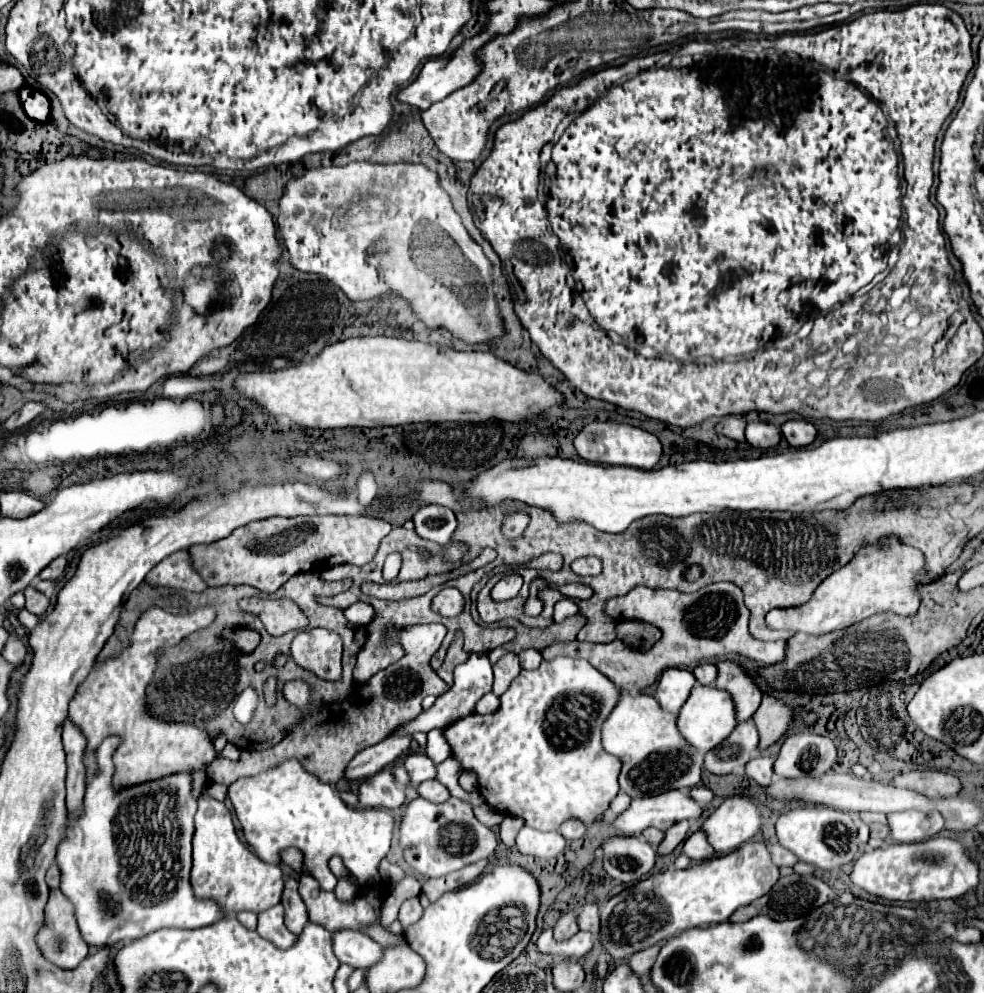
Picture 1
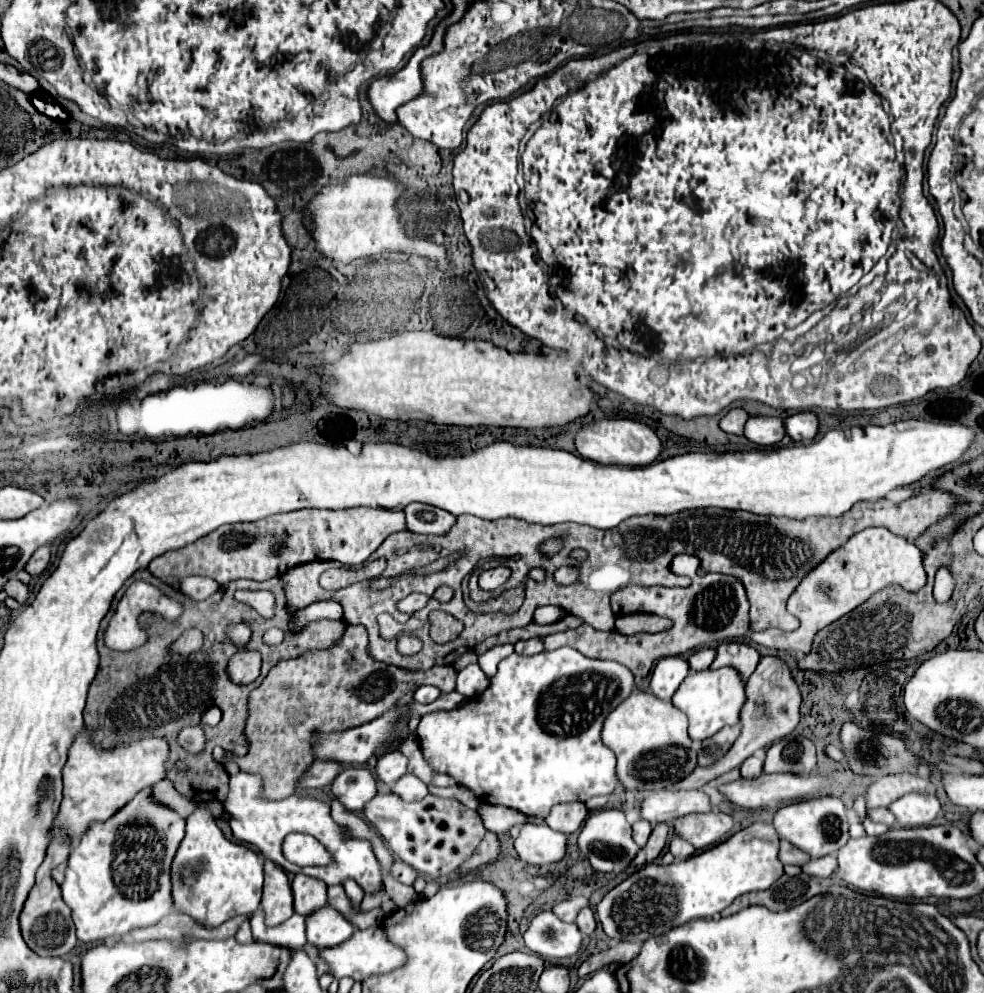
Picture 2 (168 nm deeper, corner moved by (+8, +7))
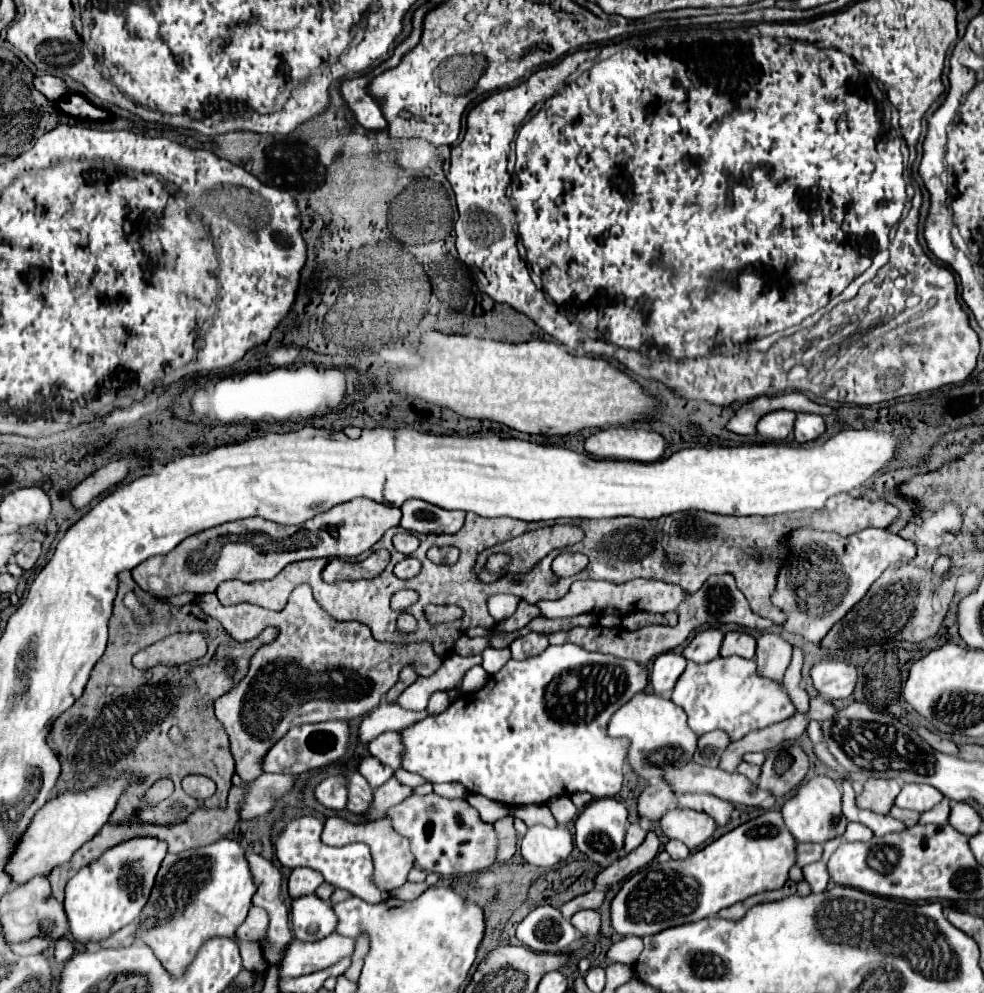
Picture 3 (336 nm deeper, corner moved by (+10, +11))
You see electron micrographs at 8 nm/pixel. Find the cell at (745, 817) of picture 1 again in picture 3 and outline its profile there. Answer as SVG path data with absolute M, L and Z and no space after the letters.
M670 808L660 818L660 830L670 840L676 838L694 850L714 834L716 824L704 812L696 812L690 808Z

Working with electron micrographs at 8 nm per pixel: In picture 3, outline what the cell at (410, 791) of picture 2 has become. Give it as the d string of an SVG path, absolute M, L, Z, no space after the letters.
M392 776L388 782L384 782L382 786L378 786L378 788L374 790L374 798L372 798L370 812L364 814L364 818L366 818L368 822L374 822L374 820L378 820L378 818L384 818L390 806L396 806L398 802L402 802L402 800L408 798L410 794L412 794L412 788L400 784L400 782Z

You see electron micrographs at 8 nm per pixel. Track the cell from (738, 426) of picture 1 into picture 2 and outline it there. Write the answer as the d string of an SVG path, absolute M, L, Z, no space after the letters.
M736 408L736 410L730 410L726 416L722 416L720 428L724 432L728 432L728 434L738 434L740 436L742 430L744 430L744 422L746 420L748 420L748 414L744 410Z

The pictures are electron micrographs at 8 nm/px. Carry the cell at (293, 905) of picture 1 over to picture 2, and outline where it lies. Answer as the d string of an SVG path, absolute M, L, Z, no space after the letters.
M266 860L264 862L264 896L262 896L262 910L266 914L266 924L276 926L288 920L294 914L292 908L292 890L286 872Z

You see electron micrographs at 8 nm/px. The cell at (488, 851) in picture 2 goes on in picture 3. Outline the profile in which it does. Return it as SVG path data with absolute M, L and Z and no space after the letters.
M506 816L506 818L494 822L494 828L496 828L498 838L500 838L500 848L498 848L498 860L500 860L500 862L510 860L510 858L514 856L514 852L516 852L518 834L516 834L512 822L514 822L512 816Z

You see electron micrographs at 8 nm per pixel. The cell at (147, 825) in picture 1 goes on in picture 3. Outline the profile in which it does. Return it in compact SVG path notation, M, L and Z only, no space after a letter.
M134 838L106 850L100 860L84 866L74 878L70 878L66 884L64 912L74 940L80 944L102 942L140 918L164 856L164 842L156 838Z

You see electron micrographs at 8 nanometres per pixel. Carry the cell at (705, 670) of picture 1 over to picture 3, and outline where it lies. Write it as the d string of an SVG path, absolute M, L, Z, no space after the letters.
M708 628L708 630L700 630L696 632L696 636L690 640L690 644L684 648L684 658L692 660L696 664L704 664L712 658L718 656L720 646L722 646L722 630L716 628Z

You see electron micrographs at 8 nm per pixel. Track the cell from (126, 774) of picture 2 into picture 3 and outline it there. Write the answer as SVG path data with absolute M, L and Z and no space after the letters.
M118 778L118 780L102 782L96 788L92 788L90 792L62 794L62 796L46 802L46 806L40 808L36 812L36 816L32 818L32 822L28 824L28 830L24 830L4 872L8 872L8 876L18 886L18 884L28 882L34 876L48 876L52 868L68 862L72 858L72 854L80 846L84 846L84 842L92 840L94 834L100 832L100 828L108 822L112 810L116 808L116 802L122 796L126 786L128 786L126 778Z

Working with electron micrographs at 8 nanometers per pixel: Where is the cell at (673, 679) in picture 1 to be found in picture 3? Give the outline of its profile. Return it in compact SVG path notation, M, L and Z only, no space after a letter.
M666 652L660 654L654 664L652 664L652 686L654 692L660 696L668 696L676 684L676 680L680 678L680 674L686 668L686 658L682 654L674 654L674 652Z

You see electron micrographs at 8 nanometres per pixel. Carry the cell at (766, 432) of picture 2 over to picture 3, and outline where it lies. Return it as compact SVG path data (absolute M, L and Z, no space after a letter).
M792 410L770 412L758 422L758 434L770 440L784 440L794 430L794 420L796 420L796 412Z

